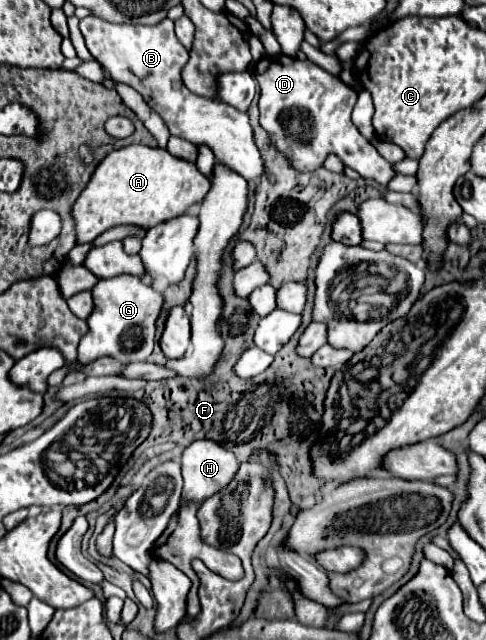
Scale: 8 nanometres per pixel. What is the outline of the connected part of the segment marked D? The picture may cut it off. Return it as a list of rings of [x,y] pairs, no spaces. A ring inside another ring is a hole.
[[[262,56],[254,66],[254,78],[260,86],[260,124],[270,134],[272,144],[298,170],[316,170],[328,154],[336,154],[342,164],[354,168],[362,178],[386,186],[394,176],[394,166],[356,130],[350,120],[358,92],[340,82],[330,72],[310,60],[292,56]]]

